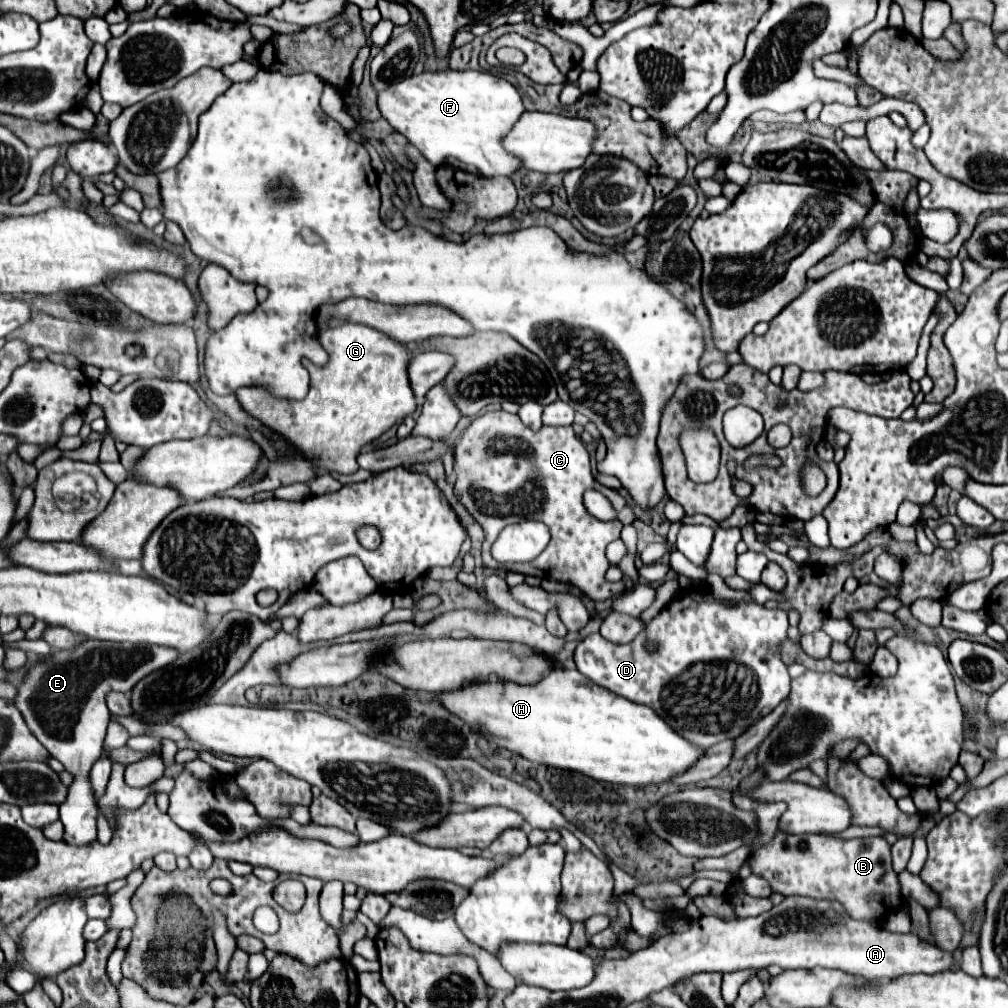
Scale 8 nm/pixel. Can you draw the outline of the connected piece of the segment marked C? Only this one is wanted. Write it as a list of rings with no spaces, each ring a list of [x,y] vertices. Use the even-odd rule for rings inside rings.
[[[490,411],[470,423],[466,433],[454,443],[454,493],[484,529],[482,561],[486,567],[570,583],[588,593],[594,601],[606,601],[622,593],[622,583],[604,579],[604,573],[610,567],[604,551],[610,541],[620,539],[622,523],[618,519],[600,521],[592,517],[584,507],[584,491],[600,491],[610,499],[616,511],[624,507],[624,499],[592,477],[588,459],[588,451],[584,443],[576,439],[572,427],[544,425],[534,433],[518,415],[508,411]],[[526,519],[542,521],[550,529],[552,537],[548,547],[536,561],[500,565],[492,559],[490,545],[506,525]]]

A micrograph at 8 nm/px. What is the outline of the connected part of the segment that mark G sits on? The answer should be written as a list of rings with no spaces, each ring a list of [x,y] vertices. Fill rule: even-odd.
[[[342,323],[334,329],[320,331],[318,341],[328,351],[330,361],[318,367],[304,359],[304,367],[310,373],[310,393],[306,399],[274,399],[256,387],[236,389],[236,399],[248,415],[282,435],[316,469],[348,475],[358,469],[356,455],[360,447],[372,443],[394,423],[414,413],[416,401],[406,373],[412,351],[376,329],[356,323]]]

